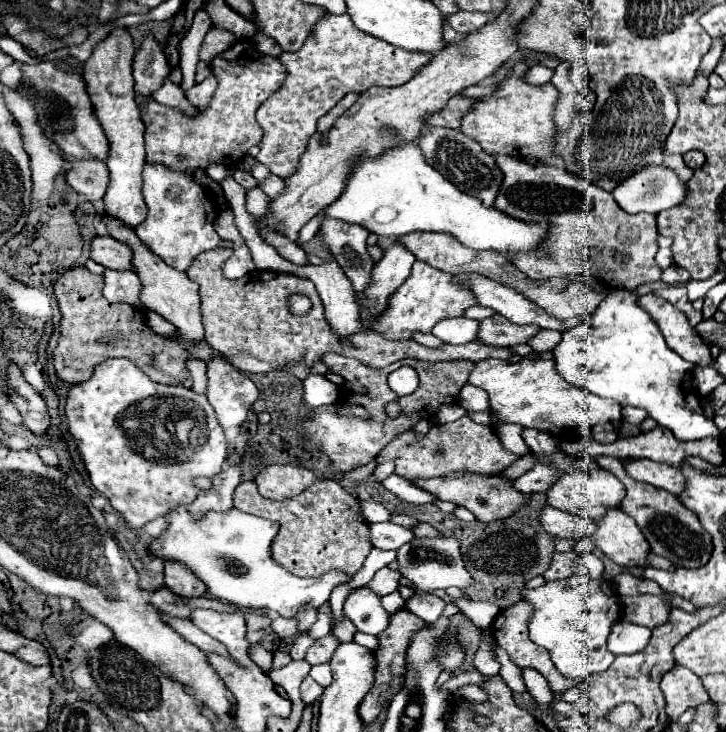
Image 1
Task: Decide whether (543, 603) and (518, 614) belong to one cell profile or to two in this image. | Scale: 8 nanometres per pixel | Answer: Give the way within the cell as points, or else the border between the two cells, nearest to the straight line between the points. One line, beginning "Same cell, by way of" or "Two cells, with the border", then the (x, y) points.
Two cells, with the border (523, 599), (530, 603), (532, 607), (531, 616), (529, 621), (527, 621), (529, 624), (530, 640), (535, 645), (545, 648), (552, 659)

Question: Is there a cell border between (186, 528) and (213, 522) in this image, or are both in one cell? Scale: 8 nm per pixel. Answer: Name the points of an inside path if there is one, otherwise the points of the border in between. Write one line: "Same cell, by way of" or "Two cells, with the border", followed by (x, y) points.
Same cell, by way of (199, 524)

